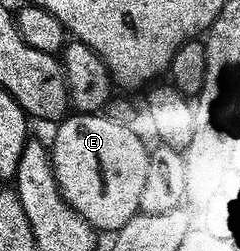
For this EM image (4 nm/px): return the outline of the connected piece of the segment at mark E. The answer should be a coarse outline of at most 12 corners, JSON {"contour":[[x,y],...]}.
{"contour":[[73,113],[49,150],[67,203],[96,232],[140,212],[148,144]]}

